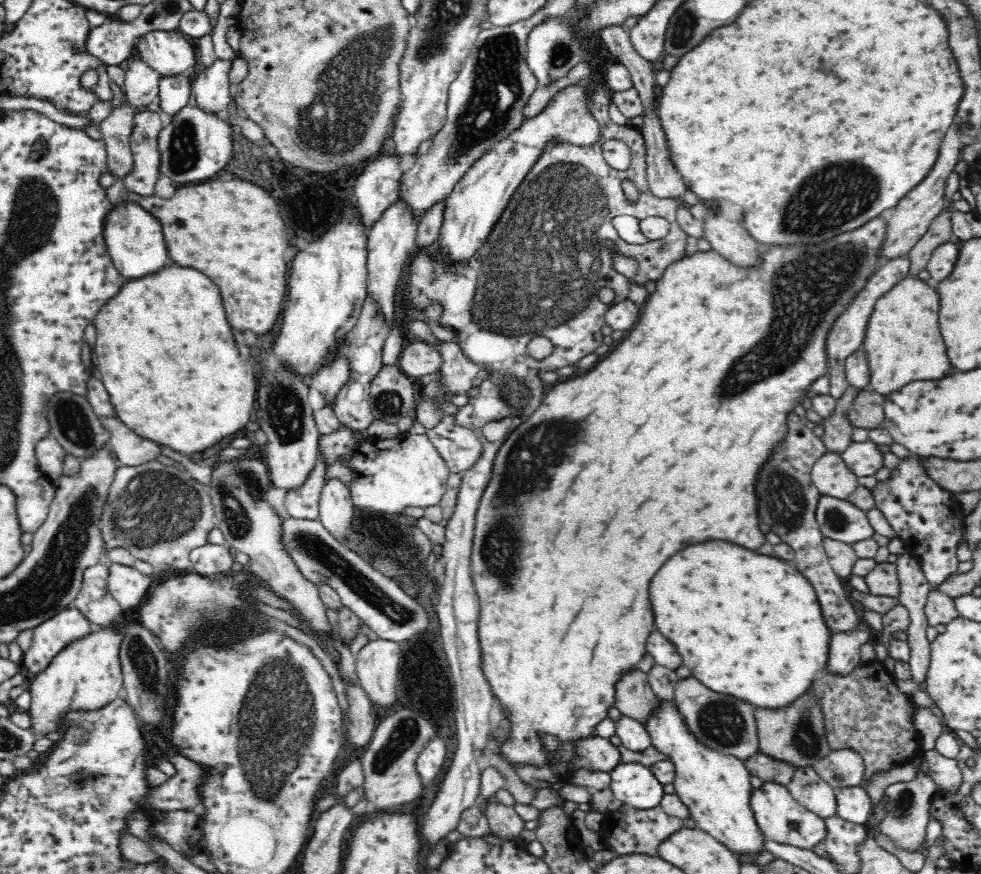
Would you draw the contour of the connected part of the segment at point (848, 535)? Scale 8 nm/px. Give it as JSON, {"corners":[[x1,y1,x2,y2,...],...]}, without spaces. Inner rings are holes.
{"corners":[[821,494,815,517,826,538,849,545,872,539,875,533,866,511,848,499]]}

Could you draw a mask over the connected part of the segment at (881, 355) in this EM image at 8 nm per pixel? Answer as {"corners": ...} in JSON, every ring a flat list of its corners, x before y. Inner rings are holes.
{"corners":[[906,277,876,302,863,342,870,369,869,390,886,397,914,382,934,381,952,374,938,330,938,296,934,290,933,284]]}

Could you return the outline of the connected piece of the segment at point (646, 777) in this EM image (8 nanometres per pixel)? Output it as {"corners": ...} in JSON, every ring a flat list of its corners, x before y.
{"corners":[[632,762,618,763,611,775,611,791,623,804,638,810,648,810,661,804,665,795,663,784,654,776,648,766]]}

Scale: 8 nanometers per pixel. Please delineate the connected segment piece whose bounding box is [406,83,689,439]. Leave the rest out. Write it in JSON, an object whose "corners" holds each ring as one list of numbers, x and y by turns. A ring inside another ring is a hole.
{"corners":[[597,83,594,86,594,90,588,94,588,100,586,100,586,109,588,109,588,113,592,115,592,119,598,123,598,127,600,127,600,138,599,140,592,145,586,146,578,146,576,144,571,144,570,142,561,142,561,140,550,140,550,144,546,144,540,153,540,156,536,159,536,162,533,164,532,169,528,172,528,175,522,181,522,184,518,186,516,192,512,194,512,198,510,198,510,204,506,206,506,210,504,210,504,214,502,214,502,218,500,218,500,222,494,226,494,230,492,230,492,234,490,234,489,242,472,258,470,258,470,262,468,262,468,266,459,266,459,264,449,264,445,258,441,258,439,254,437,254,437,249,430,249,423,252,418,252,416,256,411,256,411,259,408,260,407,263,407,273,406,279,408,279,408,302,416,306,416,308,424,311,427,306,434,304,434,302,438,302,442,307,442,312,438,318,438,322,440,326,453,330,454,332,459,333,459,337,461,340,460,347,462,347,462,351,464,354,471,360,478,364,482,365,482,368,491,372,491,375,481,384,477,384,475,391,471,393,471,399,469,403,465,406,459,408,459,411,455,414,456,421,460,423,464,428,469,428,473,430,478,435,479,439,483,439,482,428,488,424,488,422,498,422,498,420,502,420,502,418,512,418,513,428,514,430,521,422,524,422,536,408,538,408,538,404,540,404,540,400,543,399,544,392,542,391,543,383,541,379,538,378,537,372,538,370,552,370,553,368,562,368,563,366,574,365,578,360,584,358,587,354,592,354,598,346,602,346,604,344,604,334,602,333,602,327,606,326,605,314,606,311,615,304,622,302,623,300,628,299,630,296,630,288,632,288,633,284,636,286,643,286,646,282,650,282,650,280,658,280,665,268,672,264,675,260,683,259,686,256,686,250,688,250,688,242,687,237,688,233,684,232,681,229,679,224,677,223,677,212,678,208,685,206,681,199,662,199,654,196,649,191,649,186,647,183,647,164,646,164,646,155,645,155,645,141,643,135,640,130,634,128,630,125,618,125,615,124,609,116,609,107,610,103,612,103,612,96,610,93,606,91,606,84],[610,140,620,140,624,142,626,145,630,147,631,150,631,166,628,170,620,171,611,168,609,164,606,162,606,159,603,157,602,146,609,142],[624,182,632,182,636,187,638,196,635,201,628,201,628,197,624,193,624,188,622,184],[610,212,632,212,632,216,641,216,641,218,648,218,650,216,658,216,658,218,664,218,664,220,668,220,671,224,671,228,669,233,664,240,668,240,668,242,673,242,677,246,669,246,666,250,654,250,654,242,652,242,652,254,638,254,638,252,634,252,634,250,638,250,638,246,634,248,632,244,628,244,626,240,623,240,618,231,615,229,615,226,610,222,602,222,603,219],[607,241,612,241,612,245,614,248,607,248,604,243],[614,256,623,256,624,258,634,258,637,261,638,270,633,278,628,278,623,274,620,274,618,270,614,269],[536,335,541,335,542,338,548,338,550,344,552,344,553,349,552,352,543,358,542,360,538,360,532,356,528,352,528,344,530,344,530,340,535,338]]}

